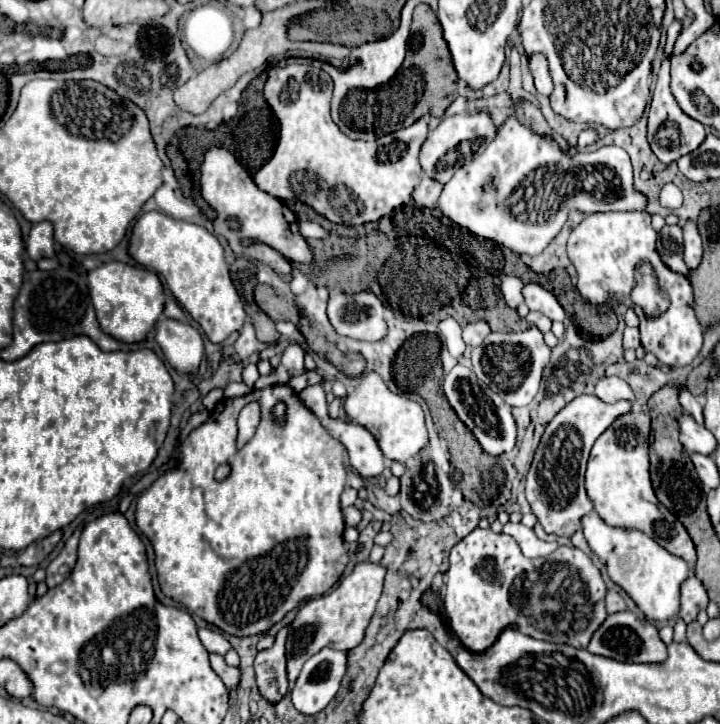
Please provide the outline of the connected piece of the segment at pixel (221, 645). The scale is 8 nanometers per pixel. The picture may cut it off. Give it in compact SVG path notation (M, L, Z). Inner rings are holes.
M199 629L199 637L201 637L201 643L205 645L205 649L209 653L219 653L219 655L225 655L231 645L229 641L223 637L222 633L215 633L211 629Z

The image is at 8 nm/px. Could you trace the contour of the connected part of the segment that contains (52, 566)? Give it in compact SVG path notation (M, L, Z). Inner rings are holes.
M75 531L67 541L65 547L61 549L61 553L49 563L47 567L47 587L57 587L65 577L69 577L69 573L73 571L73 565L77 561L77 543L79 543L79 535L81 531Z

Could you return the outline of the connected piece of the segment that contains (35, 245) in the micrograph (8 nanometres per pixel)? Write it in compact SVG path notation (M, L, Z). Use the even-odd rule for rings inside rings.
M49 221L35 223L29 233L27 243L27 255L33 261L39 261L43 257L53 259L55 257L55 241L53 241L53 225Z

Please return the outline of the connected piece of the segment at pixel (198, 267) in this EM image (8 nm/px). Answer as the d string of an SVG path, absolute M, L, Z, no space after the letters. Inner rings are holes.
M149 211L137 219L131 241L127 243L127 253L139 265L165 277L175 299L201 325L209 341L221 343L243 327L245 309L231 283L223 247L205 227L173 219L161 211Z

